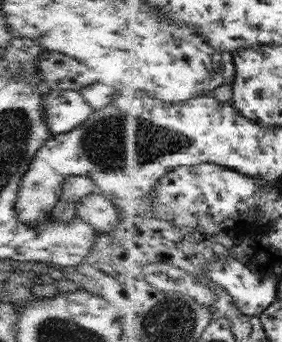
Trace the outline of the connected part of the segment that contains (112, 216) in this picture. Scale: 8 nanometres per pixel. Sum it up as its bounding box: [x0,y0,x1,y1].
[76,192,120,233]

